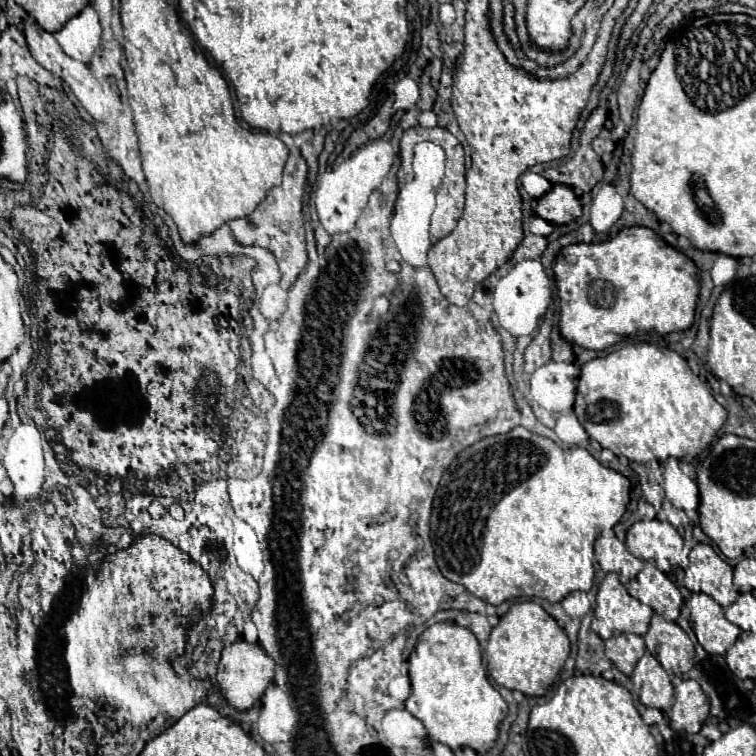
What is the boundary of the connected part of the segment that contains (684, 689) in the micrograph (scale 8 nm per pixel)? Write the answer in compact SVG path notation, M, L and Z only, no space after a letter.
M692 679L675 686L675 702L670 716L670 728L676 732L696 734L710 714L710 700Z

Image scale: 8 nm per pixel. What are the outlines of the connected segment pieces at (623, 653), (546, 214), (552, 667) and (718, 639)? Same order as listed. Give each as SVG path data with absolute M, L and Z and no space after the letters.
M620 634L606 640L606 658L626 676L632 674L644 652L644 640L636 634Z
M554 184L542 198L536 200L536 214L552 224L568 224L582 216L582 206L570 186Z
M516 602L492 628L486 646L488 674L490 678L508 688L518 690L526 696L544 696L560 674L570 654L570 640L564 628L536 602Z
M692 594L686 602L700 646L708 654L724 654L740 636L740 628L724 618L724 610L706 594Z

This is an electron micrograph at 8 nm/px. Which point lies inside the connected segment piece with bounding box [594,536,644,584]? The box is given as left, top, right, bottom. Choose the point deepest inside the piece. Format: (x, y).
(612, 556)

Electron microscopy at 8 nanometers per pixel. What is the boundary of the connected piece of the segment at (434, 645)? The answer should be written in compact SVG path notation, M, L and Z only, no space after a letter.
M436 622L432 626L428 626L420 634L418 644L408 658L408 664L410 664L408 674L410 674L410 682L412 682L412 694L406 700L406 710L424 722L424 726L430 734L430 740L442 742L452 750L470 746L478 754L486 754L498 738L498 724L506 718L508 704L504 702L500 692L488 680L488 674L482 666L482 650L480 650L480 644L478 644L476 636L472 634L472 630L464 628L456 622Z

